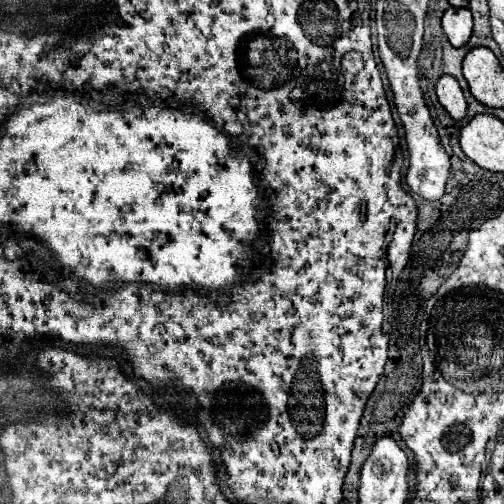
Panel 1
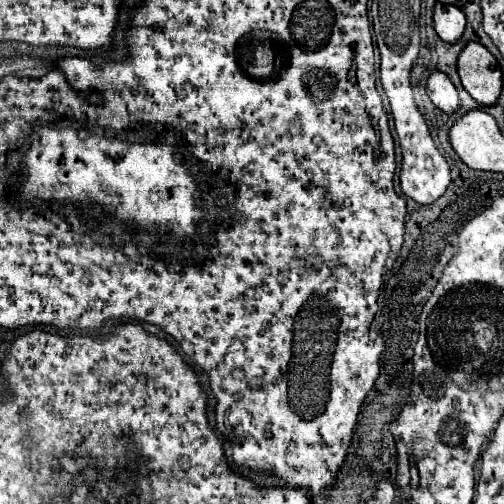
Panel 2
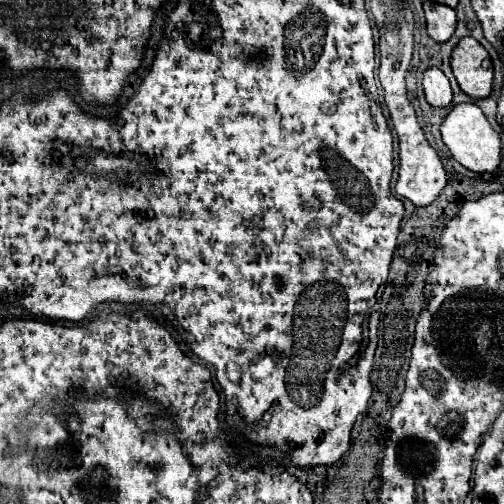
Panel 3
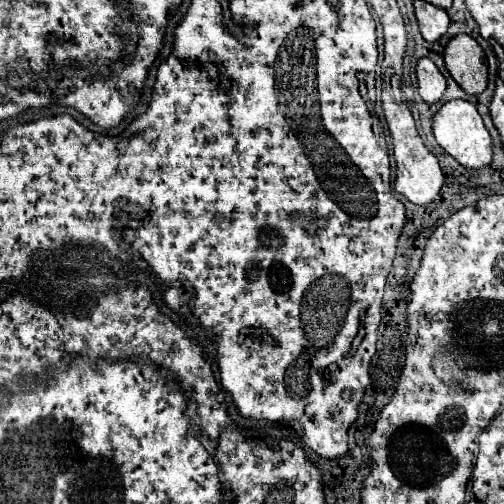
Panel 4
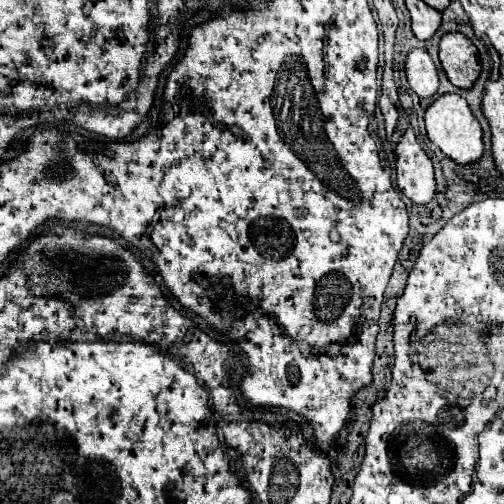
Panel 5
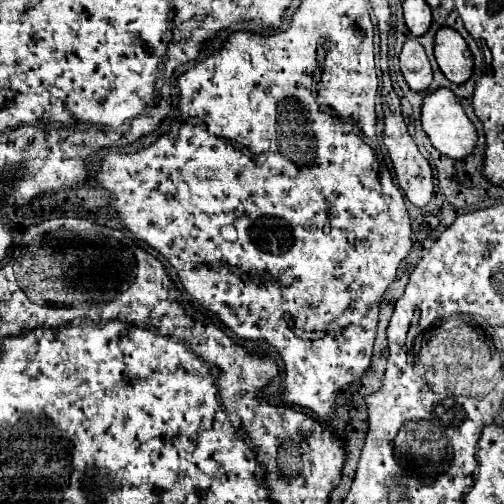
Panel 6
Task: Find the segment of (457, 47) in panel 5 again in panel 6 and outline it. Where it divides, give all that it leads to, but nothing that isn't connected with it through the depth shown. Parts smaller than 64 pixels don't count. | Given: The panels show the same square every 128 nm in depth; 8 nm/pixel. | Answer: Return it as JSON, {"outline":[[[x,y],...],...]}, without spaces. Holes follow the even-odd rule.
{"outline":[[[444,26],[436,32],[434,56],[442,74],[450,82],[464,84],[472,76],[472,54],[468,50],[468,44],[456,30]]]}

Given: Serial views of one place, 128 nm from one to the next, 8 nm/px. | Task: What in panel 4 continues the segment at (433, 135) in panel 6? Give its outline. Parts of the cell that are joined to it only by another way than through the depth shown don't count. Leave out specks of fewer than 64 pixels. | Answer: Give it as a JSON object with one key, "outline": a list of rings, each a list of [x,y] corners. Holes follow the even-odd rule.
{"outline":[[[456,98],[448,100],[432,118],[432,132],[436,142],[452,156],[456,158],[464,168],[484,168],[492,162],[492,138],[482,122],[482,116],[478,114],[476,106],[468,100]]]}

